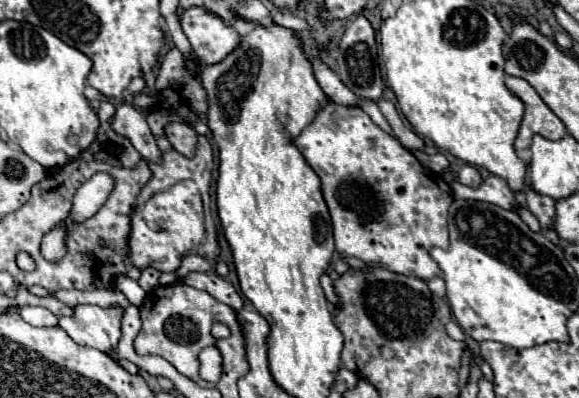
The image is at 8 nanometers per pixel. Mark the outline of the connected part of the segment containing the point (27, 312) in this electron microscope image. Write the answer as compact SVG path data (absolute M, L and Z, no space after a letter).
M21 307L19 315L27 323L37 325L37 327L53 327L53 325L57 325L57 317L45 307Z

